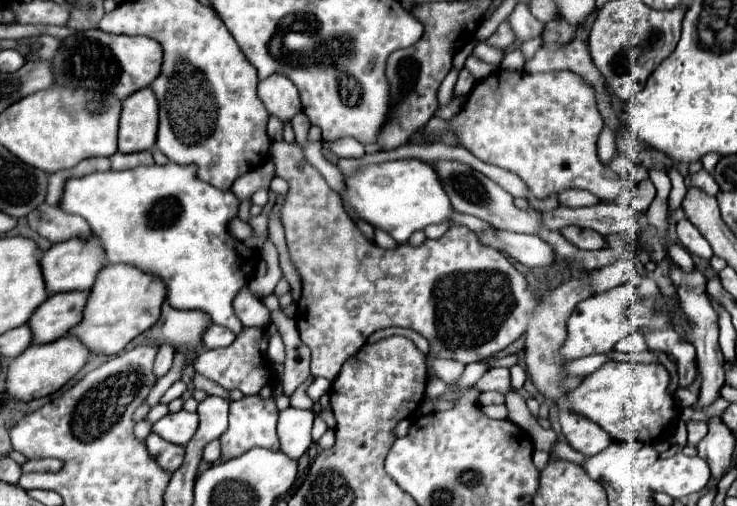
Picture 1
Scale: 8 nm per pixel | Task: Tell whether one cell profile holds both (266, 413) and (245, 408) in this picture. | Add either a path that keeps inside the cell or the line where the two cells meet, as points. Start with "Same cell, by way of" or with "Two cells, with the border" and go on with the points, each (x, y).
Same cell, by way of (256, 412)

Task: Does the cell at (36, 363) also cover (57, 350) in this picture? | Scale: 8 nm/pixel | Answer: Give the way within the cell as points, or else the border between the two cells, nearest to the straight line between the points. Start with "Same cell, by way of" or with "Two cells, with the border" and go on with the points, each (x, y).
Same cell, by way of (44, 356)

